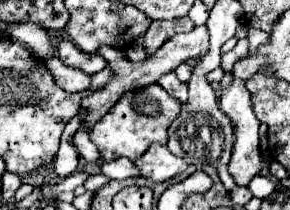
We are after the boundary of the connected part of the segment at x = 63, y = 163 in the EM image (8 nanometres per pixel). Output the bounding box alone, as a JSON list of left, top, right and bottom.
[54,109,88,177]

